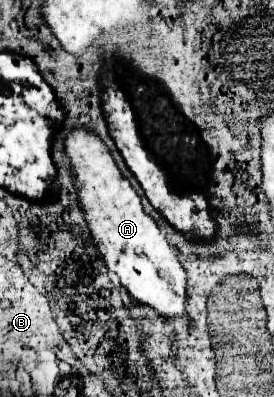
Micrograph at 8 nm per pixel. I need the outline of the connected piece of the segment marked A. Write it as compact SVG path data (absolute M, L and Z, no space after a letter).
M79 128L67 136L65 152L71 158L73 174L81 188L81 208L89 222L93 240L107 262L107 268L117 274L121 286L139 304L153 308L165 320L185 318L187 326L191 326L193 320L185 310L187 272L155 220L143 212L139 196L115 166L113 156L101 138Z

